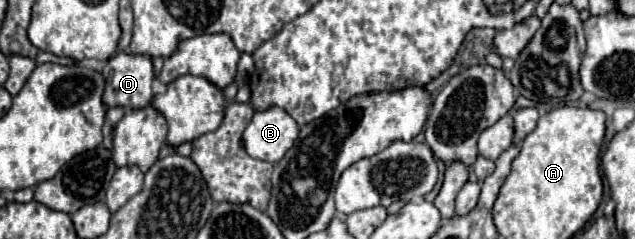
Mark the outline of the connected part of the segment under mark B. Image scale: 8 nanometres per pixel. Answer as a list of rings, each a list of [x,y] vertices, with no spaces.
[[[278,108],[256,112],[244,130],[244,148],[252,158],[280,162],[298,138],[300,126]]]

